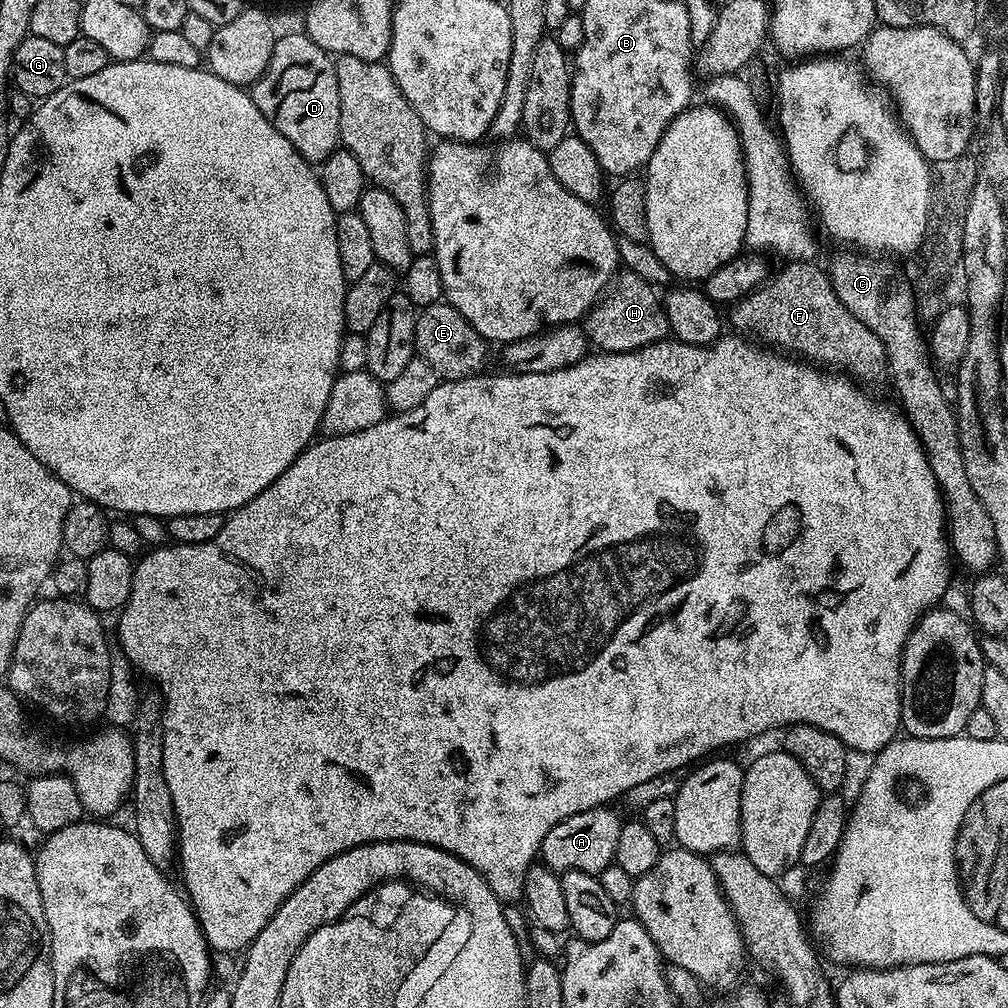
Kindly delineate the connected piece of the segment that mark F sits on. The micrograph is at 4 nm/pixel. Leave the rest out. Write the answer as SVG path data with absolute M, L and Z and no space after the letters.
M805 258L785 263L781 272L773 271L759 288L735 301L730 308L732 324L737 328L733 329L745 337L759 338L781 353L795 353L813 365L839 370L865 385L883 376L885 379L889 369L882 338L842 306L831 275L812 262Z

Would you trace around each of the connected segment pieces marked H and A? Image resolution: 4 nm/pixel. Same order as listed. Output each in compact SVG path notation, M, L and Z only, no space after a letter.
M623 272L619 273L611 291L590 309L582 321L589 345L600 352L633 352L670 336L661 293L656 293L638 273Z
M601 806L582 810L562 822L558 822L558 826L554 826L554 830L550 830L550 834L546 834L546 838L540 847L539 859L557 874L563 874L570 870L582 870L591 876L599 876L600 872L609 868L616 859L622 819L620 820L619 814L614 809L615 807L612 806Z

